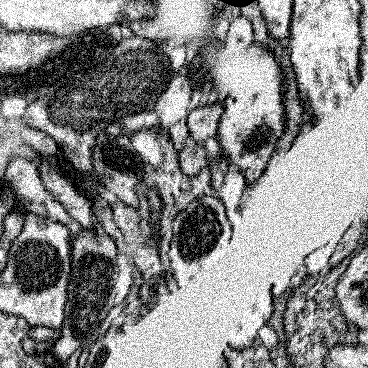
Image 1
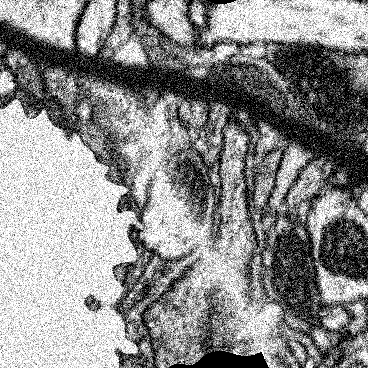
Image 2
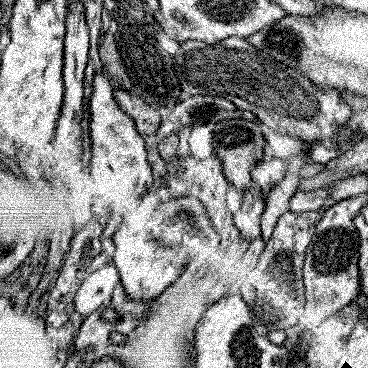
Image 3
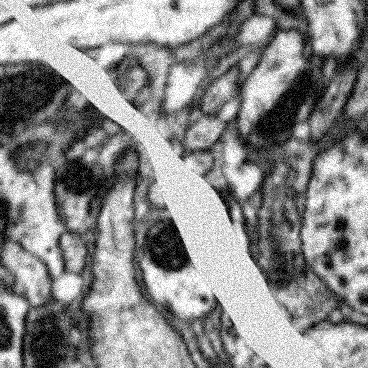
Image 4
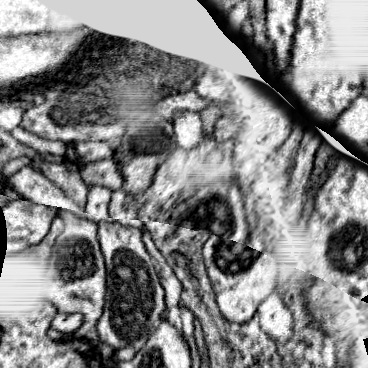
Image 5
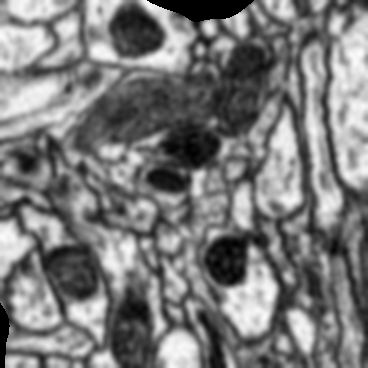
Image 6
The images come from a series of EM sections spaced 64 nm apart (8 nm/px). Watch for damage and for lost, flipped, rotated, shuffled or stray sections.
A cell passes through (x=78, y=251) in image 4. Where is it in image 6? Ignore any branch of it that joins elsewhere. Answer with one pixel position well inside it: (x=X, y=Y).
(x=168, y=241)

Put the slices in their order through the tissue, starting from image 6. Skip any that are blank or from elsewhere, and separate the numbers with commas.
6, 3, 5, 1, 2, 4

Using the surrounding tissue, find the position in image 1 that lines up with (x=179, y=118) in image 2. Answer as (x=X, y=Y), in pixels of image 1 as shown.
(x=207, y=163)

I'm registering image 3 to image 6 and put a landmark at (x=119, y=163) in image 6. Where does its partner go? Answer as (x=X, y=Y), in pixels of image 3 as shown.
(x=279, y=134)

